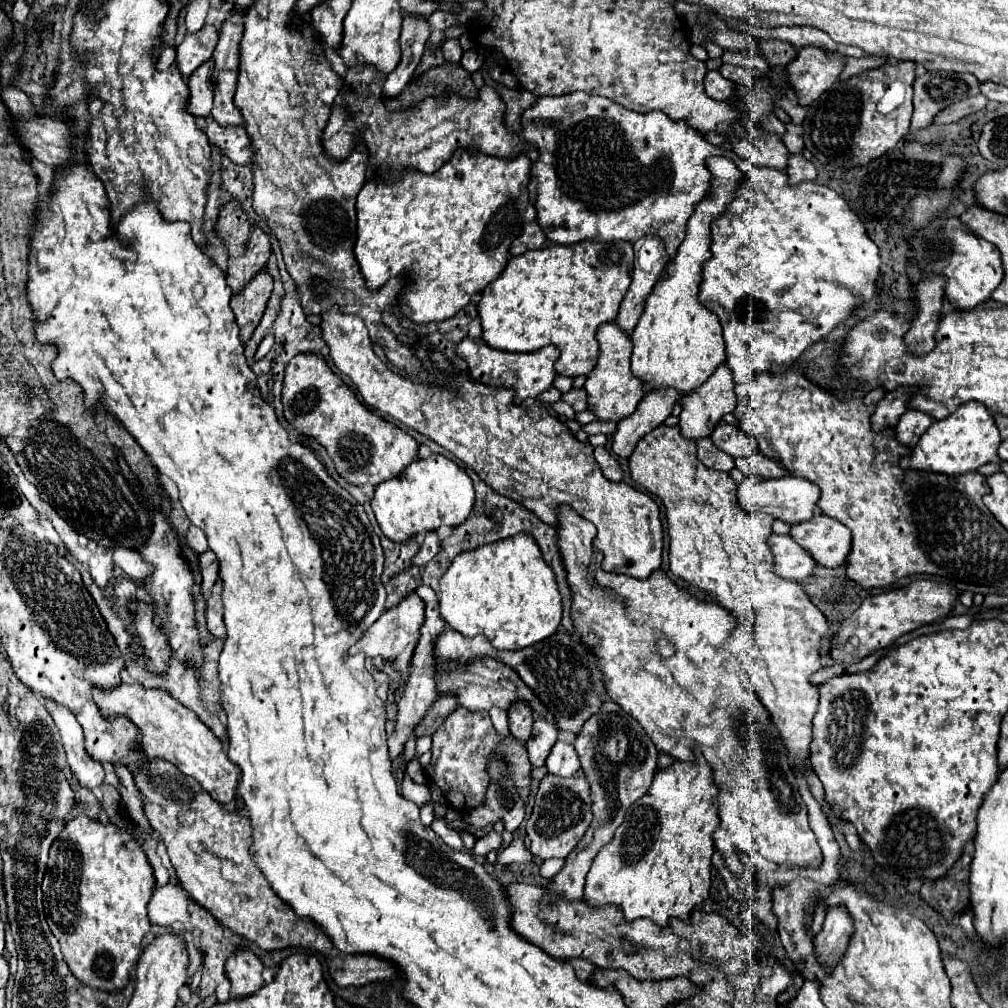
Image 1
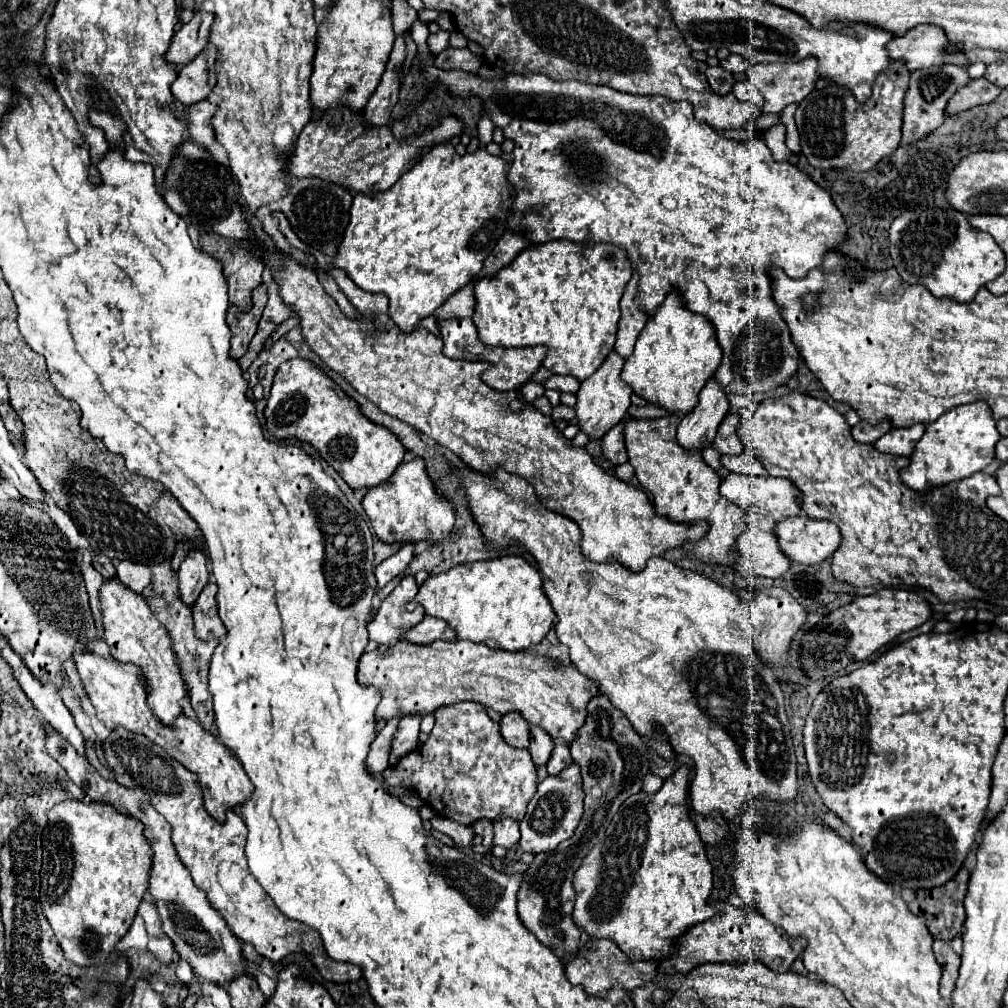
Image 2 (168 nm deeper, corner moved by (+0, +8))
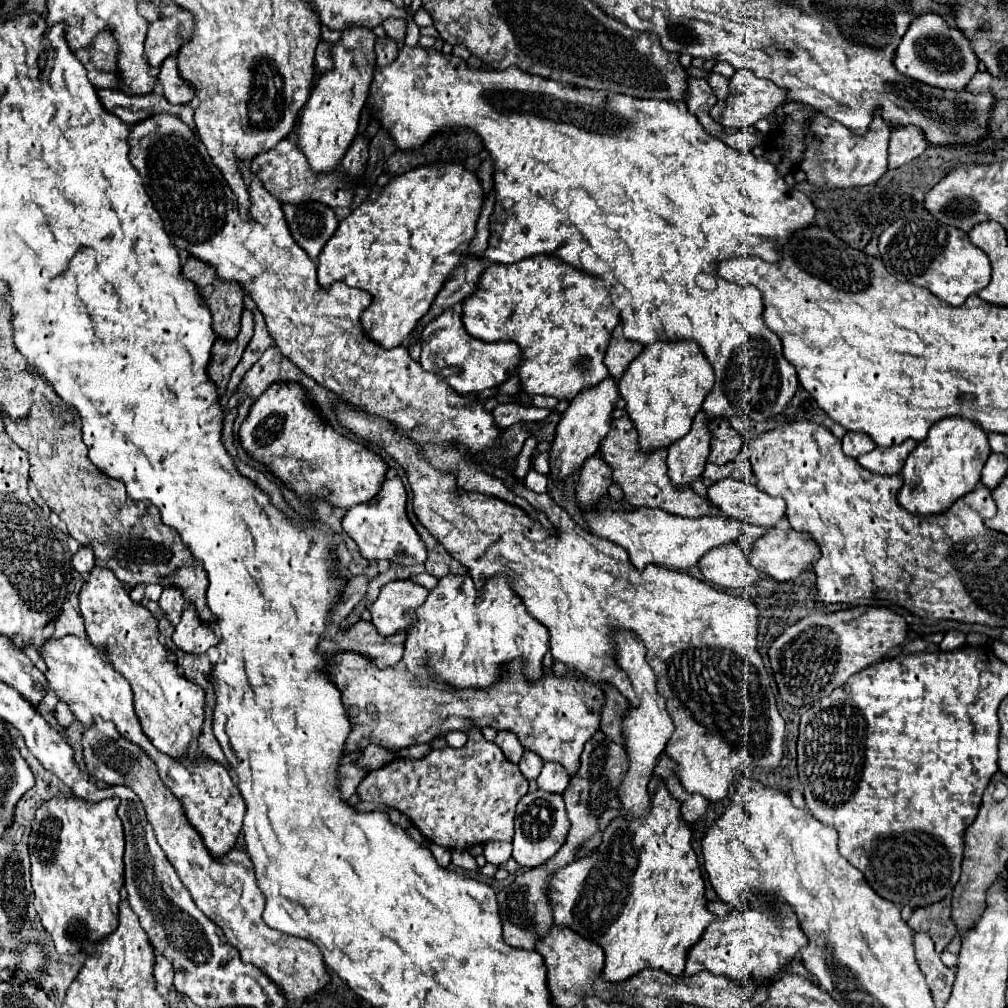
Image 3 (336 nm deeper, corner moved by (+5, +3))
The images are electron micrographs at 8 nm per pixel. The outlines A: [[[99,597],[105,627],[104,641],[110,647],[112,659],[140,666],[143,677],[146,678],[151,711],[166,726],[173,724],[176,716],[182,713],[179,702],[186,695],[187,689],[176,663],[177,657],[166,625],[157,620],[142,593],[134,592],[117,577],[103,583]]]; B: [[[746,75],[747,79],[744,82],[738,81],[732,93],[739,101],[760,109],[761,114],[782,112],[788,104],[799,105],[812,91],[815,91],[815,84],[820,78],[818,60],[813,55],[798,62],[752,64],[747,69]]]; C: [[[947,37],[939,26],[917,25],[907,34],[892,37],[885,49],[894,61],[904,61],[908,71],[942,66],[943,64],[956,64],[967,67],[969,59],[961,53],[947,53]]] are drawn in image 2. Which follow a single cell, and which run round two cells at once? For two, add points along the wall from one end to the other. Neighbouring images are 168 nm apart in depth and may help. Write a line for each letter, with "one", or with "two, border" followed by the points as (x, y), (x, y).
A: one
B: two, border (747, 79), (763, 96), (760, 108)
C: one

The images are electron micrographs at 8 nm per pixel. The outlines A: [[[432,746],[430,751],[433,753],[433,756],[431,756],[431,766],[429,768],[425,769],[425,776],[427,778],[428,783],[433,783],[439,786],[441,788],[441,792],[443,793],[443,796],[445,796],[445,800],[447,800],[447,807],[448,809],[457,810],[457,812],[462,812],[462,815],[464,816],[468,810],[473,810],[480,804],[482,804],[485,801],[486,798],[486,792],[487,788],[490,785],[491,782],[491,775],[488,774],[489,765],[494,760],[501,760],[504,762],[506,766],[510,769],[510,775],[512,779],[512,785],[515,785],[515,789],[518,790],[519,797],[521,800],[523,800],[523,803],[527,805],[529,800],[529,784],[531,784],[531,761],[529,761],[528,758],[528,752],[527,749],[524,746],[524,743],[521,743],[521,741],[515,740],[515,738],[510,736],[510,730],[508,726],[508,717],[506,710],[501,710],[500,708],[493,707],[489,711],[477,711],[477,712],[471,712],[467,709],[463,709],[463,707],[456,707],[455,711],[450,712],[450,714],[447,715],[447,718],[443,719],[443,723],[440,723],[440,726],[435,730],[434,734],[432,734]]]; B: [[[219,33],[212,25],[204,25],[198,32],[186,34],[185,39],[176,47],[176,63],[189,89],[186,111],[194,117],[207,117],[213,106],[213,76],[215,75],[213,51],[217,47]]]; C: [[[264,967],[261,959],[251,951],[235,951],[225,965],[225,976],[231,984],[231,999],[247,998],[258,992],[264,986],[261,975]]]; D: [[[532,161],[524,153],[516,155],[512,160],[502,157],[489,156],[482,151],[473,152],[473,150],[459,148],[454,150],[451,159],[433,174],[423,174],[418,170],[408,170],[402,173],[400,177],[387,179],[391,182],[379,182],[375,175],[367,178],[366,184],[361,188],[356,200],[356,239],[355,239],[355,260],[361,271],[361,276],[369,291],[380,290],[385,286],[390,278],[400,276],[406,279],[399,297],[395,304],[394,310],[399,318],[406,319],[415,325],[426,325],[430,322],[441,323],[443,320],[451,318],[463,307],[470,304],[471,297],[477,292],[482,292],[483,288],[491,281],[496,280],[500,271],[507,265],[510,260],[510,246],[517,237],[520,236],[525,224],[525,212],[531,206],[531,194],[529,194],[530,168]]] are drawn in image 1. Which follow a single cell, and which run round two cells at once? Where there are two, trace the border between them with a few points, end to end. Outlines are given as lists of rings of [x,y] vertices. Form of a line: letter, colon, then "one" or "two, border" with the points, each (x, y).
A: two, border (488, 711), (491, 725), (494, 729), (500, 734), (509, 736)
B: two, border (211, 59), (207, 59), (187, 77)
C: one
D: one

